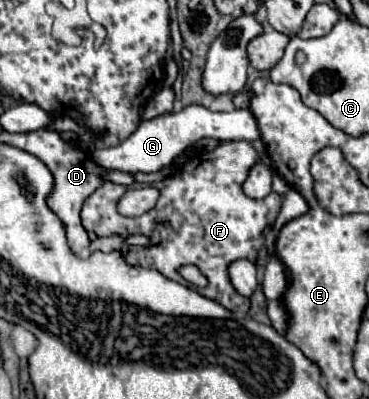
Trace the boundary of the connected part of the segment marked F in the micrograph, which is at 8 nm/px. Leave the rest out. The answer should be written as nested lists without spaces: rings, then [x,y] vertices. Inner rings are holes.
[[[231,141],[219,143],[215,151],[201,153],[193,159],[183,171],[169,175],[167,179],[159,181],[159,201],[157,205],[139,215],[139,217],[121,217],[117,211],[117,201],[129,189],[125,185],[103,183],[93,195],[87,197],[81,219],[87,231],[97,233],[99,237],[107,235],[135,235],[143,233],[151,241],[147,247],[129,247],[125,259],[129,265],[141,265],[149,269],[157,269],[167,279],[173,279],[181,285],[189,285],[181,275],[179,267],[195,265],[207,277],[207,289],[201,289],[203,297],[209,297],[229,309],[231,313],[245,315],[249,309],[249,299],[237,295],[233,285],[229,283],[227,267],[233,259],[257,259],[257,251],[263,247],[263,229],[273,225],[282,203],[282,197],[277,193],[270,193],[263,201],[249,199],[241,183],[247,179],[249,169],[255,163],[265,163],[270,167],[273,175],[276,171],[271,166],[271,159],[267,153],[259,153],[249,141]]]

